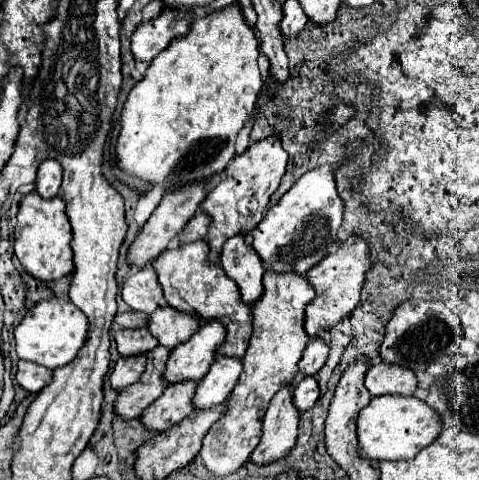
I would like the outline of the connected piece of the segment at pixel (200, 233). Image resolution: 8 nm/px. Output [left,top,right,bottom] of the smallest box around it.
[182,211,210,243]

